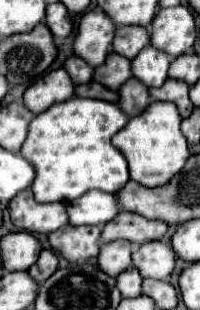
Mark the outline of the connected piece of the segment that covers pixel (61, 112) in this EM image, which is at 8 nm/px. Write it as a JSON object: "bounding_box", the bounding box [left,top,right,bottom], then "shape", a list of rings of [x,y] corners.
{"bounding_box":[21,97,129,203],"shape":[[[71,97],[69,101],[51,105],[45,113],[35,115],[35,119],[29,125],[29,135],[21,147],[21,155],[33,163],[37,175],[31,185],[33,195],[39,203],[53,203],[53,201],[63,201],[69,203],[83,193],[91,189],[107,191],[107,193],[117,193],[119,189],[125,187],[129,181],[129,169],[127,169],[127,159],[115,145],[111,143],[111,137],[127,125],[129,117],[121,113],[121,107],[109,101],[99,101],[99,99],[81,99],[81,97]]]}

